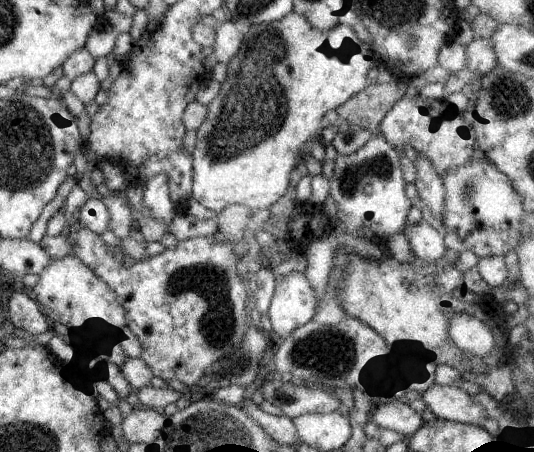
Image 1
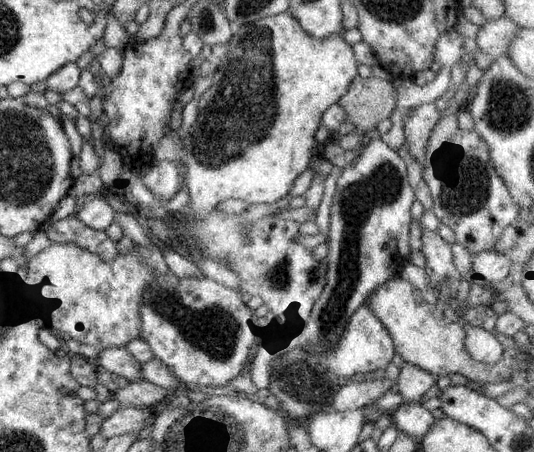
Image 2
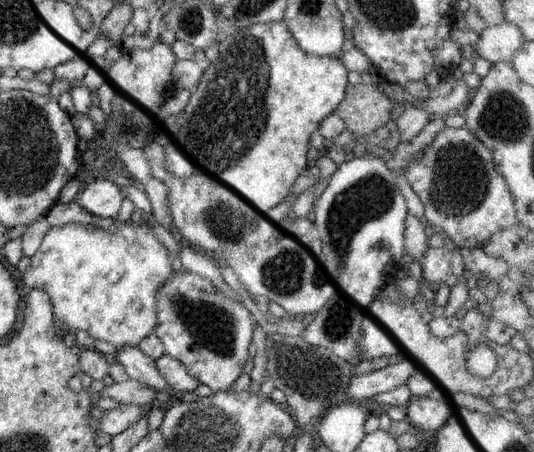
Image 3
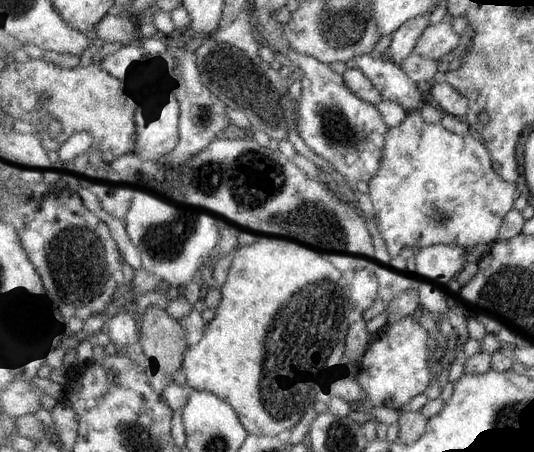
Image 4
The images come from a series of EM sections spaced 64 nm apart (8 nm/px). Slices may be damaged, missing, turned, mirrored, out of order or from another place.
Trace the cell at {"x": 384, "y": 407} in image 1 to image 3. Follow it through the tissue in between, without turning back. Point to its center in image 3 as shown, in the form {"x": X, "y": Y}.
{"x": 428, "y": 414}

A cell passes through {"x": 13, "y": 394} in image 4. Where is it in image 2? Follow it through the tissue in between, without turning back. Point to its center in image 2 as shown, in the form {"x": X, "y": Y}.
{"x": 495, "y": 37}

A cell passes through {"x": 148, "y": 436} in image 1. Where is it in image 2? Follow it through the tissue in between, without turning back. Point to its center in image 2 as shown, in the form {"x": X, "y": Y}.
{"x": 128, "y": 420}

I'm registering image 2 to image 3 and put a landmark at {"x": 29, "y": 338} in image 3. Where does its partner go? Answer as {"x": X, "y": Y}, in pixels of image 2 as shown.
{"x": 19, "y": 345}

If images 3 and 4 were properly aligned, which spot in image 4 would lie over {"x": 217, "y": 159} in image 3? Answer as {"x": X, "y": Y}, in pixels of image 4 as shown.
{"x": 308, "y": 299}

